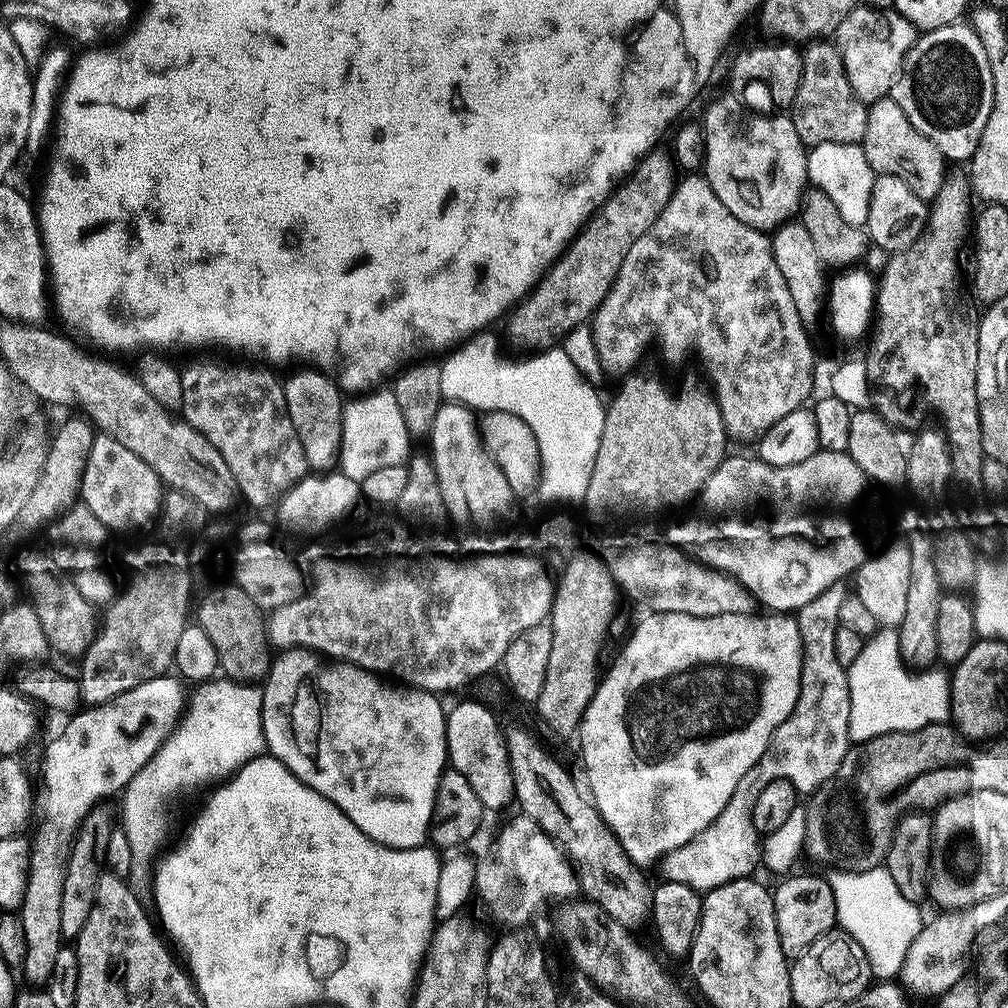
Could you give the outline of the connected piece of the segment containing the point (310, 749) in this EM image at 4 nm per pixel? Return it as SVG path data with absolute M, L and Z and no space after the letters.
M284 650L277 656L280 657L271 663L262 684L264 693L262 722L267 751L277 760L281 760L306 786L310 786L310 790L322 794L322 798L338 806L338 810L342 810L342 814L346 814L346 818L350 818L350 822L354 822L354 826L358 826L358 830L362 830L362 834L366 834L374 843L384 844L387 848L405 850L421 847L430 836L432 812L436 806L436 792L439 790L440 777L444 775L448 764L448 739L446 738L448 722L445 705L440 705L441 697L431 692L422 692L419 688L393 686L381 679L379 675L364 669L355 669L352 665L343 662L325 662L307 650Z

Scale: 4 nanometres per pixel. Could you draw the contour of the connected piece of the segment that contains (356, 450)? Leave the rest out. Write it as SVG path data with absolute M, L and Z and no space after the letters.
M372 390L367 394L357 395L343 405L338 468L341 473L357 481L364 480L368 474L374 474L376 470L383 470L386 466L404 464L410 456L410 435L395 394L392 390L380 391Z

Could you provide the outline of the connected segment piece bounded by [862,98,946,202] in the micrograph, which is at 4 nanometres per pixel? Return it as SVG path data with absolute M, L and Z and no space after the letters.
M885 98L874 102L868 108L868 122L862 147L866 162L870 162L873 172L902 178L902 182L906 182L906 186L910 186L910 190L914 190L920 200L931 202L943 189L946 179L946 161L943 154L938 150L938 146L934 146L934 142L930 142L930 138L914 130L910 118L902 114L902 106L898 106L898 102Z

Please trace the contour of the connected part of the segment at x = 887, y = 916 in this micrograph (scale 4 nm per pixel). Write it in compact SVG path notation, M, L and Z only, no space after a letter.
M887 867L871 868L865 872L840 870L835 875L830 885L836 899L839 927L853 936L858 946L862 946L877 981L888 982L899 977L906 952L922 927L920 912L916 909L919 907L907 900L898 886L894 886L894 878L890 878Z

